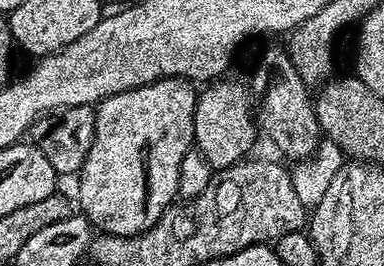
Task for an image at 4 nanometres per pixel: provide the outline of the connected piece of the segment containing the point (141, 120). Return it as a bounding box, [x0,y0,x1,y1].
[77,77,195,237]

